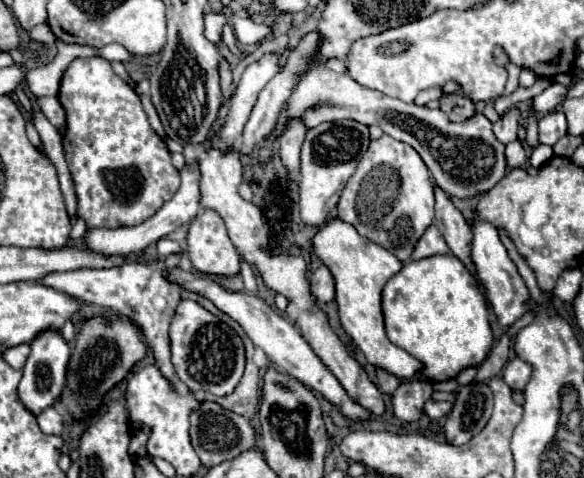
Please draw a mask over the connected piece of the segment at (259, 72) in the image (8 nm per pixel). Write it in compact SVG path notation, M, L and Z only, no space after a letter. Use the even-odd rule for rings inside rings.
M266 53L262 59L254 61L246 67L240 83L236 85L236 91L230 101L230 113L226 119L224 129L214 137L214 147L230 149L238 143L242 129L250 117L250 111L256 103L258 93L264 89L264 85L278 73L278 53Z

